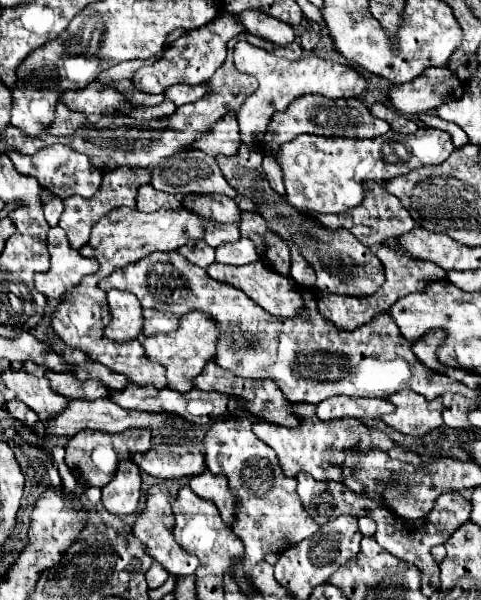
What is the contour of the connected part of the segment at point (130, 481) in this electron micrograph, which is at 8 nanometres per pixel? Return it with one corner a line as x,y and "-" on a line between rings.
131,463
119,465
119,471
107,483
103,491
103,505
113,515
131,515
137,511
139,497
141,497
141,477
139,467

